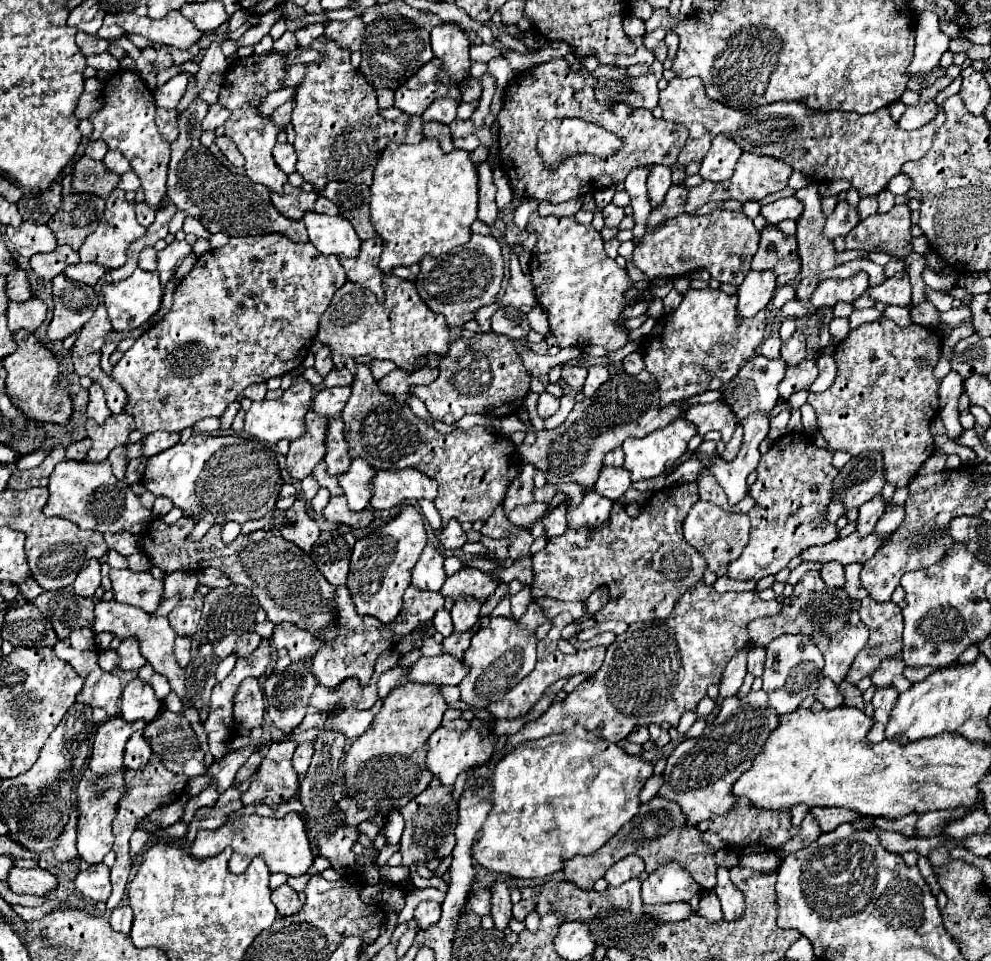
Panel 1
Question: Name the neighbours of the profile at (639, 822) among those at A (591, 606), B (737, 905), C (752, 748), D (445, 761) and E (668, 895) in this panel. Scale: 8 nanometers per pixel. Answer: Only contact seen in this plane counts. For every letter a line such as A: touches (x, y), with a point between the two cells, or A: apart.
A: apart
B: touches (715, 878)
C: touches (679, 809)
D: apart
E: touches (684, 868)

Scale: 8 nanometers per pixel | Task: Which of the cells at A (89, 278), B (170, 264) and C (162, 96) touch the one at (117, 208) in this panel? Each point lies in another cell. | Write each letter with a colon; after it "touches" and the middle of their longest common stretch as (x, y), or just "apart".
A: touches (95, 263)
B: apart
C: apart

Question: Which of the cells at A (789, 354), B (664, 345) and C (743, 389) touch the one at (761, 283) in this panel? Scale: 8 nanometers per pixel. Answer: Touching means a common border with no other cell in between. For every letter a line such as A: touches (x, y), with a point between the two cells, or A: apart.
A: apart
B: touches (743, 316)
C: apart

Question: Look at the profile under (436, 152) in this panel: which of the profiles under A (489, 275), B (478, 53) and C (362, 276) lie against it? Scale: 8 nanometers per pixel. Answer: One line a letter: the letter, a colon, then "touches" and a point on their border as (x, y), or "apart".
A: touches (446, 252)
B: apart
C: touches (380, 254)

